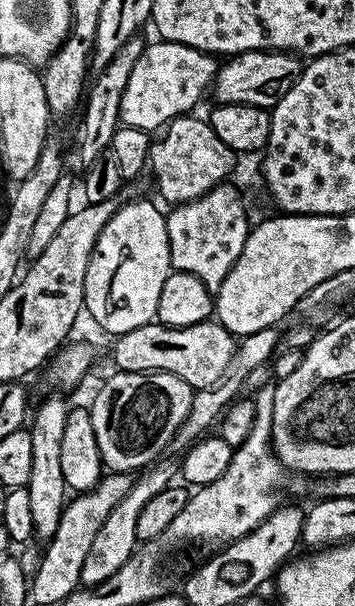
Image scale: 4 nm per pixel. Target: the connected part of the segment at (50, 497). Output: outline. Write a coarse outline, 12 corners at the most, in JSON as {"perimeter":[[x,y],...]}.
{"perimeter":[[49,396],[31,434],[31,518],[48,542],[67,503],[59,442],[70,405]]}

